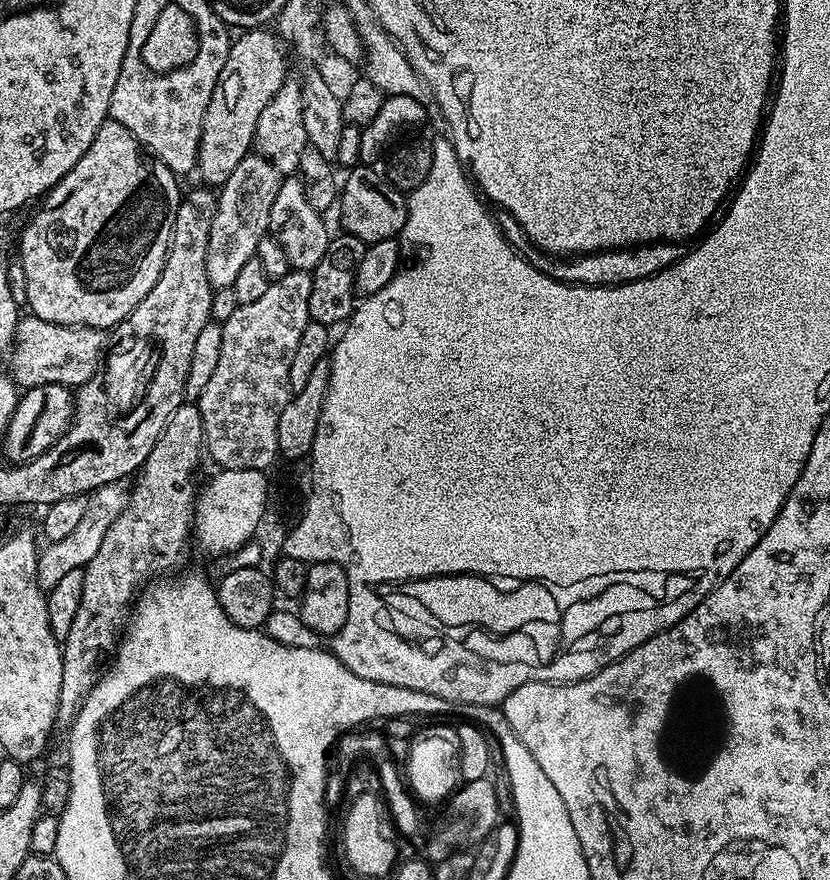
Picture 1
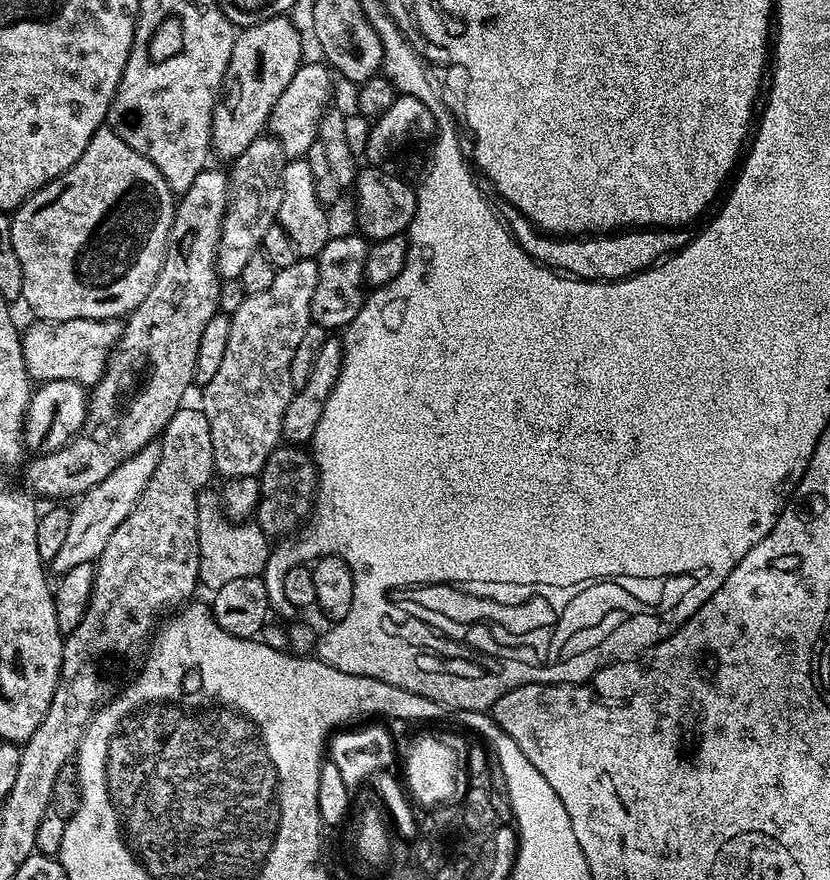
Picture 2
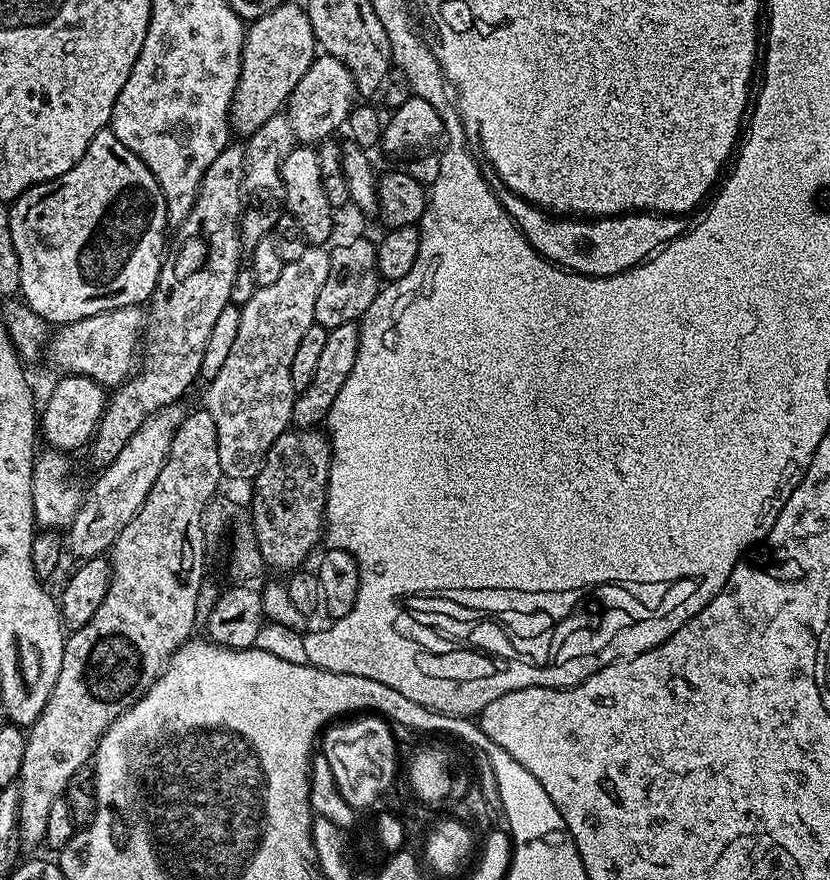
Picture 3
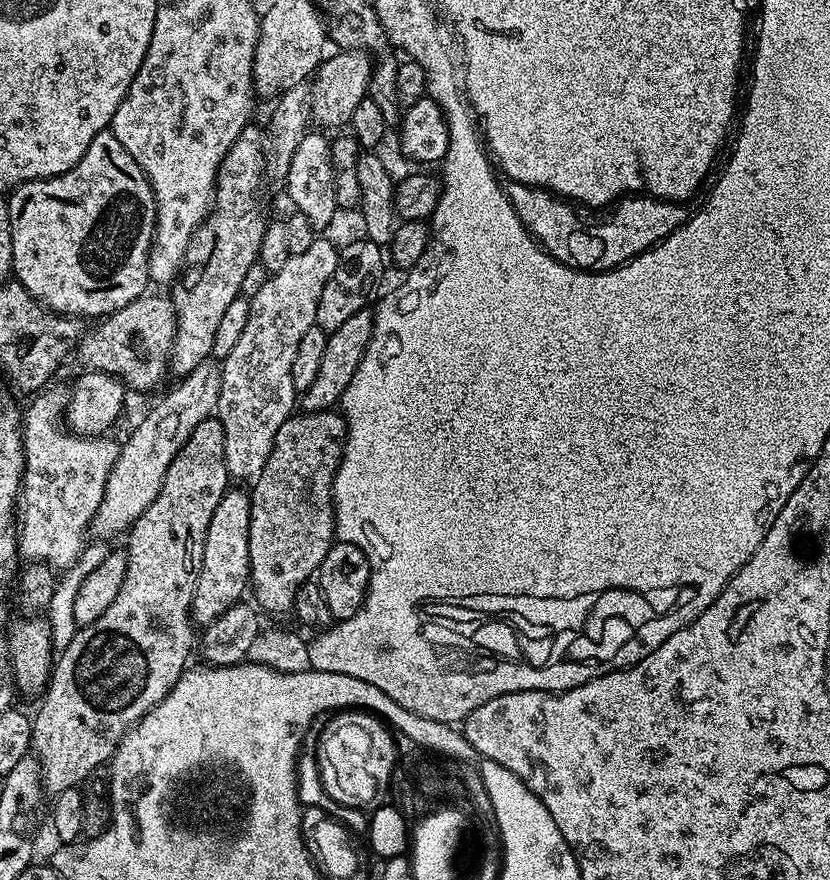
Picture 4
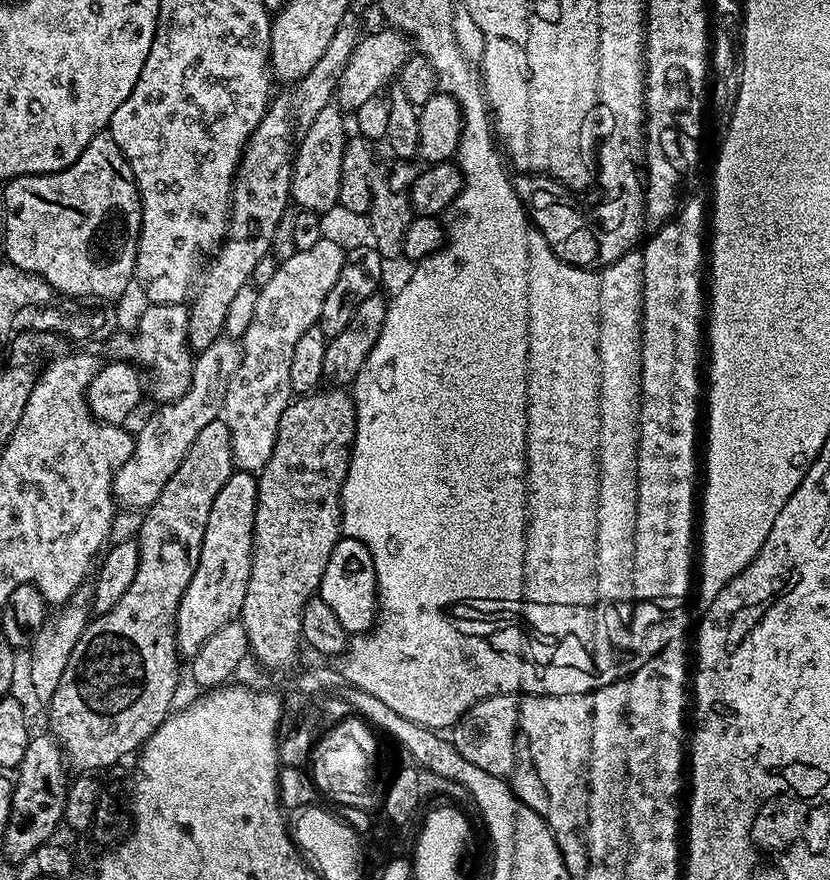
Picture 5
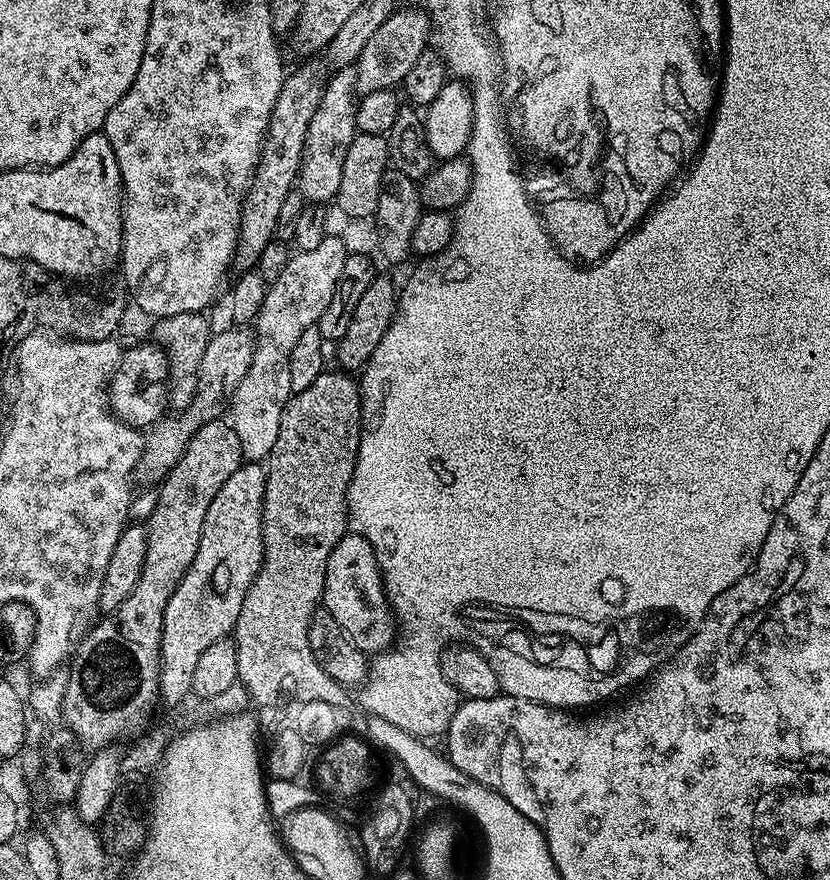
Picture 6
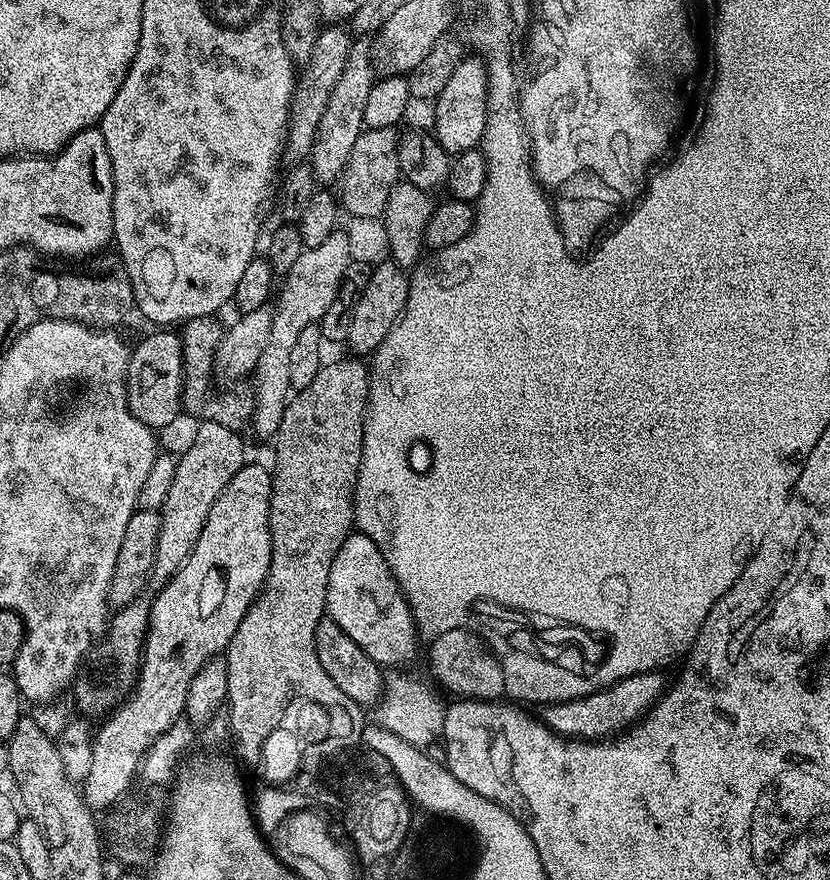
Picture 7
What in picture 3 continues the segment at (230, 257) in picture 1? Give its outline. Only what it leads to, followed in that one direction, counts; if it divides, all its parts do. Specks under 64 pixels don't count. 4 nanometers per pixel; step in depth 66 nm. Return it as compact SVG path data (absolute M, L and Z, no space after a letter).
M277 114L266 118L258 130L247 137L244 148L244 178L242 181L242 196L252 205L245 207L240 214L240 242L245 249L251 250L262 237L269 235L275 229L278 218L282 215L284 204L284 183L280 167L282 162L297 147L296 132L287 115Z

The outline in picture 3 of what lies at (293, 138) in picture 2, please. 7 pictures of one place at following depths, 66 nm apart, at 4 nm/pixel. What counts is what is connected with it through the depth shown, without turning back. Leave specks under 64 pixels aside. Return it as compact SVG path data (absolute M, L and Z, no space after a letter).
M317 55L310 70L302 74L302 82L294 86L286 105L286 115L292 122L297 141L304 146L316 146L336 134L332 132L339 128L341 131L347 125L348 115L352 113L357 96L356 83L346 65L333 56Z

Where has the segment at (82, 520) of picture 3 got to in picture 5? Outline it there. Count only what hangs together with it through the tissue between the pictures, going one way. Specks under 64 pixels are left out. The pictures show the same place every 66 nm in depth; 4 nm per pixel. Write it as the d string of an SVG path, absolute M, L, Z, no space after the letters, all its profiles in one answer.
M188 388L186 394L182 394L182 398L178 398L169 404L161 404L155 410L157 412L141 426L140 433L138 431L135 433L136 445L134 450L127 462L120 467L112 483L113 497L125 509L146 510L154 503L158 494L162 494L162 486L166 486L166 482L170 482L174 470L178 470L182 458L186 458L186 450L190 450L194 438L198 438L200 431L209 423L206 418L194 418L194 388Z

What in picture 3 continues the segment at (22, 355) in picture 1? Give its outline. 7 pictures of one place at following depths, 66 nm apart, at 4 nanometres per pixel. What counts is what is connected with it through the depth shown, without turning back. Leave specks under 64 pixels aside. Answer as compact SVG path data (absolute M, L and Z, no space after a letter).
M126 306L118 310L110 310L102 314L94 314L90 318L82 318L78 322L59 325L51 333L46 345L48 360L56 368L61 368L61 373L69 376L89 376L98 382L105 390L115 390L127 380L131 380L136 368L136 351L141 351L142 337L146 332L146 312L140 306Z

